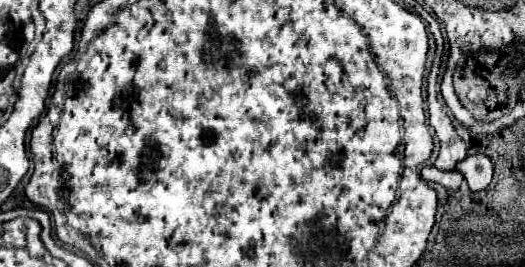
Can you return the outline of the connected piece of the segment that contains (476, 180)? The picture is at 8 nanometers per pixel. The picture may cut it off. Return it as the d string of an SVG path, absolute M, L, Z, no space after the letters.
M470 155L464 159L464 163L458 163L456 169L464 175L470 191L482 191L490 185L492 181L492 161L486 155Z

